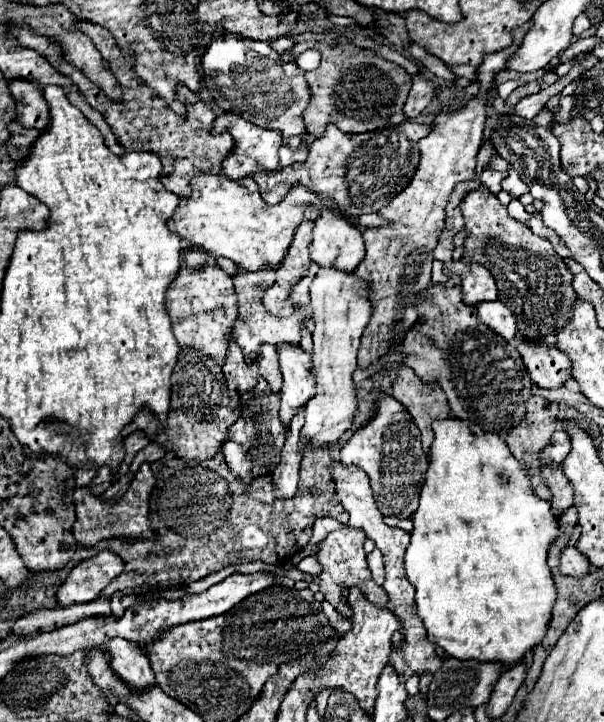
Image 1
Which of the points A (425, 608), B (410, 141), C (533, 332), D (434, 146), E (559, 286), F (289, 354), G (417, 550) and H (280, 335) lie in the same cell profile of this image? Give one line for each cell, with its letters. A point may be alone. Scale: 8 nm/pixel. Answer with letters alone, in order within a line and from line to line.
A G
B
C E
D
F
H

